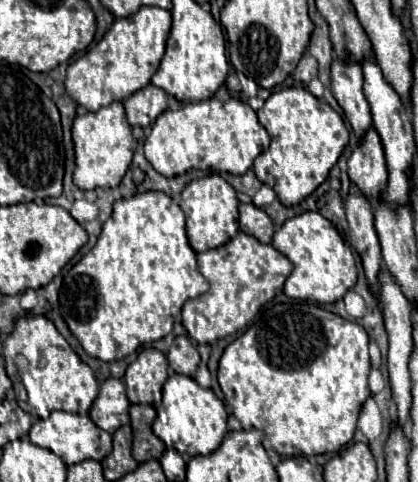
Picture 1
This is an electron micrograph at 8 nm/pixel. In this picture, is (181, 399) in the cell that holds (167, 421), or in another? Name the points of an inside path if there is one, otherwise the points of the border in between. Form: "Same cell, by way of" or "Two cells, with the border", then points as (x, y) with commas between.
Same cell, by way of (175, 421)

